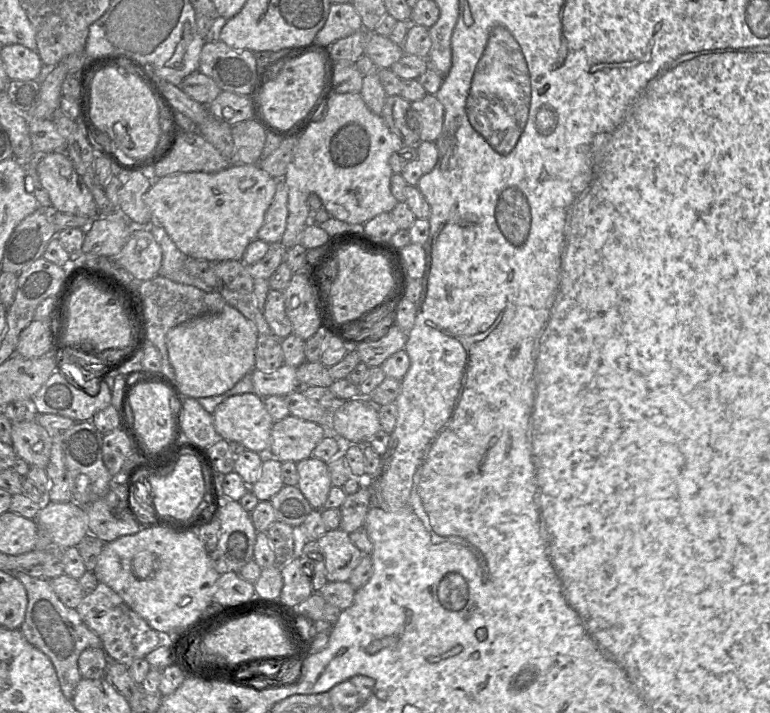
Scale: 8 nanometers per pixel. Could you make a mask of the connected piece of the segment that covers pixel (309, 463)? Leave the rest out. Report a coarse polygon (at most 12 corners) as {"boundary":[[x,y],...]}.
{"boundary":[[297,462],[297,487],[313,510],[324,509],[332,487],[328,463]]}

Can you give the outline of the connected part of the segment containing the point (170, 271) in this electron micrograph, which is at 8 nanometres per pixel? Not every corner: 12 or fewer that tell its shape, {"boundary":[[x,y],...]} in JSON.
{"boundary":[[158,223],[148,227],[162,250],[159,276],[207,293],[216,289],[185,270],[182,253]]}

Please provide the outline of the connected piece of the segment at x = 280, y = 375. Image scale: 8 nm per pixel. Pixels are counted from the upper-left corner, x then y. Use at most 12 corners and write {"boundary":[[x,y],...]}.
{"boundary":[[296,368],[251,372],[254,393],[265,398],[299,389]]}

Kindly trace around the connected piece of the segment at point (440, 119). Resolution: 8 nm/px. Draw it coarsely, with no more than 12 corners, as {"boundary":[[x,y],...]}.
{"boundary":[[427,93],[411,102],[420,141],[435,142],[444,122],[444,107]]}

